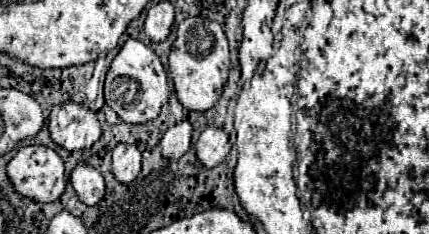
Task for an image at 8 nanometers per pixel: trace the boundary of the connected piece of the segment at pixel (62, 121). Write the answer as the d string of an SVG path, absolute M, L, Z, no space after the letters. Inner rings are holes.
M65 102L53 106L49 114L49 136L61 148L73 152L91 148L101 136L101 126L93 110L83 104Z

